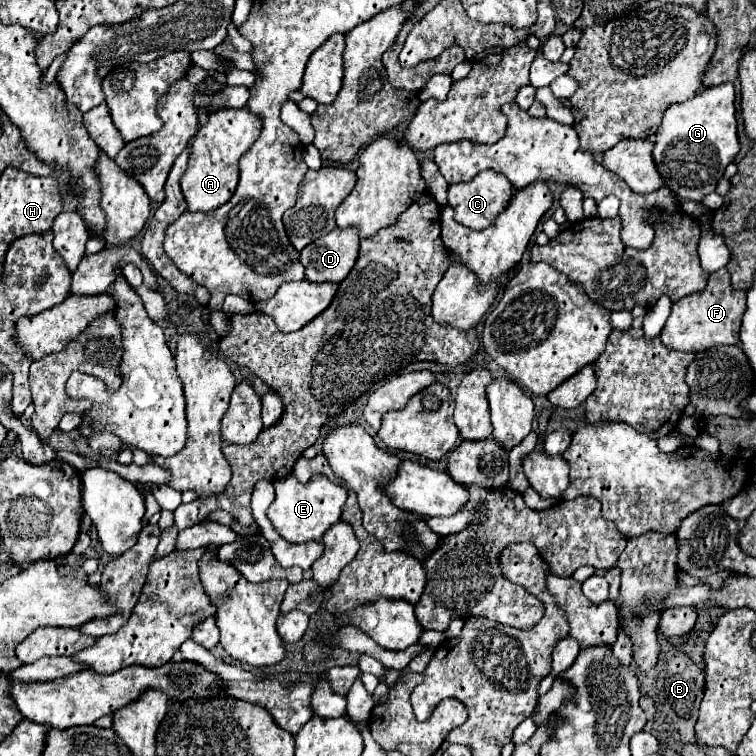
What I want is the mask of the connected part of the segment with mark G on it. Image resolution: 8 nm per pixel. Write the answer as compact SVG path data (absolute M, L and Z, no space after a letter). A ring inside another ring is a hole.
M724 82L718 86L704 88L694 98L672 104L666 108L660 128L656 130L654 162L664 178L664 184L680 198L700 202L708 192L714 192L716 182L722 178L724 168L740 152L736 136L736 106L734 106L734 84Z

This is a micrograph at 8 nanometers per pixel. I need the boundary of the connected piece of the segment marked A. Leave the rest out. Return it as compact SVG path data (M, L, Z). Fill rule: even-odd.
M248 108L218 110L210 114L208 122L198 130L198 134L192 140L188 170L180 180L182 194L186 198L190 212L210 212L232 198L240 180L238 174L240 156L246 154L248 148L256 142L260 130L262 130L262 118L252 114Z

